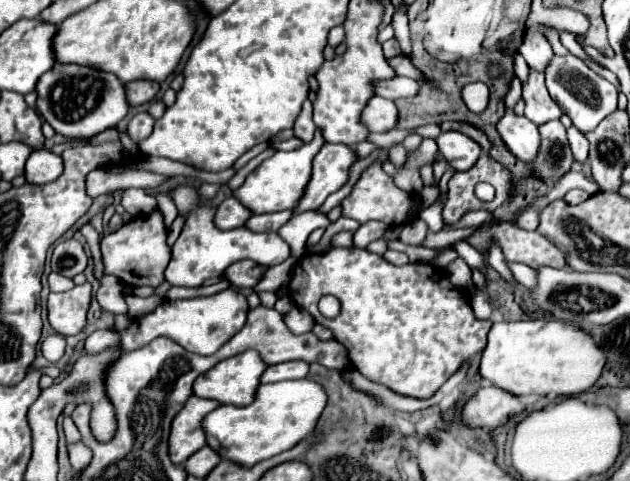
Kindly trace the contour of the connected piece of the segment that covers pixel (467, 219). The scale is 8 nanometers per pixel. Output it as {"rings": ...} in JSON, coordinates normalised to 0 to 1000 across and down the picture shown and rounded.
{"rings":[[[756,437],[740,443],[724,466],[719,470],[706,470],[706,476],[729,476],[737,472],[760,470],[765,464],[771,462],[781,443],[771,437]]]}

